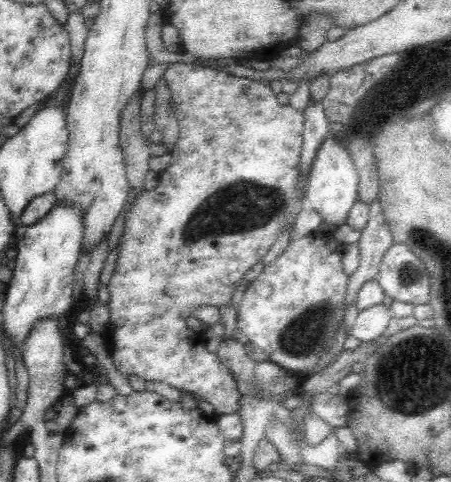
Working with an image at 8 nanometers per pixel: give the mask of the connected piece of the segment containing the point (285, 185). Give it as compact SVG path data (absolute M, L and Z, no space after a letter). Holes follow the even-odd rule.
M168 64L164 79L169 87L174 111L179 125L179 136L176 143L170 150L170 163L165 170L160 173L160 182L153 190L142 193L133 202L126 216L126 225L121 237L121 254L117 258L115 272L107 284L108 301L106 302L109 311L108 335L105 335L106 349L111 357L115 370L123 376L138 376L145 382L162 382L173 388L191 394L197 400L211 403L218 414L233 414L239 410L239 392L235 388L234 380L216 353L209 352L200 348L195 341L194 333L191 332L187 324L187 319L193 317L193 312L199 306L213 306L218 309L232 304L233 294L237 286L243 282L243 278L255 264L259 264L262 258L273 248L279 234L288 228L293 231L297 216L301 212L308 210L306 187L299 186L301 182L301 150L303 148L304 116L301 110L295 109L291 103L281 104L277 95L271 91L269 84L250 79L248 77L231 75L222 68L214 68L212 65L197 64ZM233 184L255 184L255 188L223 188L223 186L233 186Z

